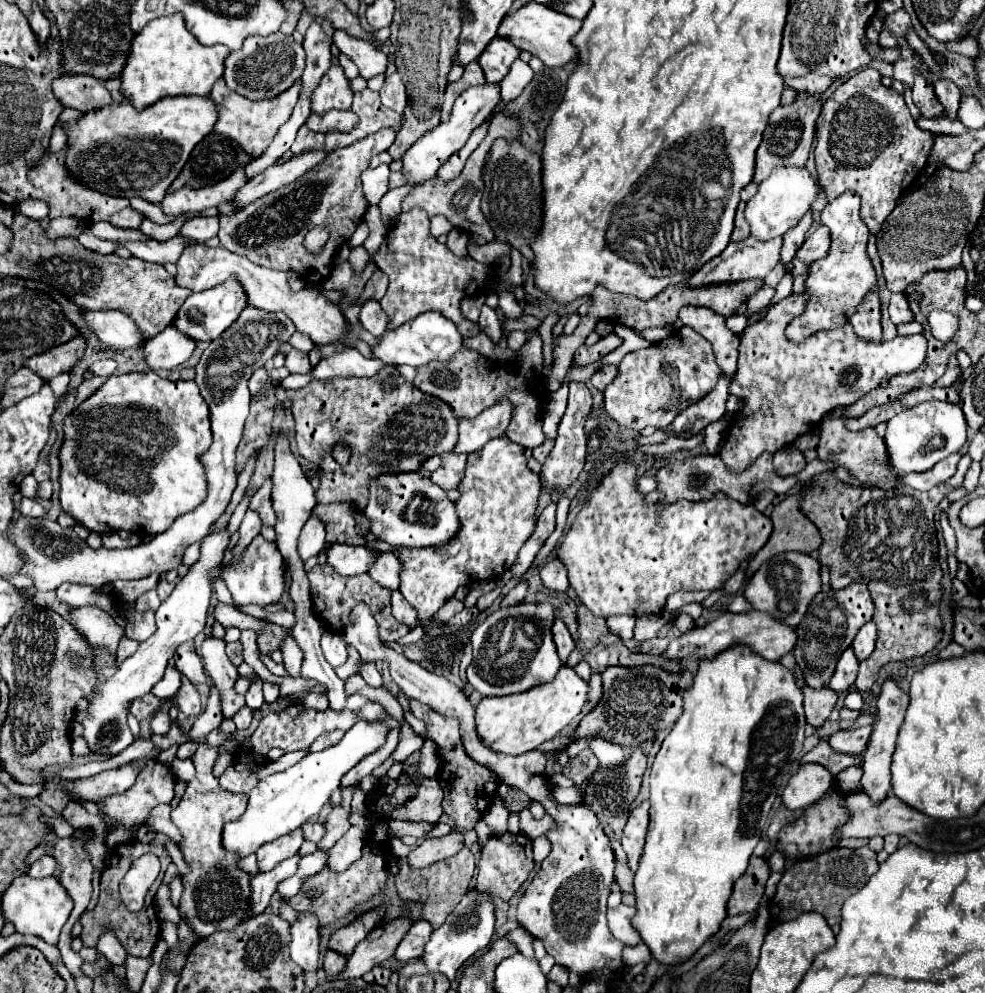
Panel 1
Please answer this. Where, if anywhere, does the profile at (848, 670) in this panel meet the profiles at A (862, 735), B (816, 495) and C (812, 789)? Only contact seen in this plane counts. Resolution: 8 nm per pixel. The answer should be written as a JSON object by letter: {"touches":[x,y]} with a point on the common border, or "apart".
{"A":"apart","B":{"touches":[857,673]},"C":"apart"}

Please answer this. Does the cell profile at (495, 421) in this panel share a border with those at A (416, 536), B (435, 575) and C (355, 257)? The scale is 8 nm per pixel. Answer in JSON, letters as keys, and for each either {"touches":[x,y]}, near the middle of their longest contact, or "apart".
{"A":"apart","B":{"touches":[486,443]},"C":"apart"}

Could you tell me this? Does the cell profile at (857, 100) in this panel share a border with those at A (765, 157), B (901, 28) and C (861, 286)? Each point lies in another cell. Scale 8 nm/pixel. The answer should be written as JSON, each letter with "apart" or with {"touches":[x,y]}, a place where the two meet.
{"A":{"touches":[816,119]},"B":"apart","C":{"touches":[859,206]}}

